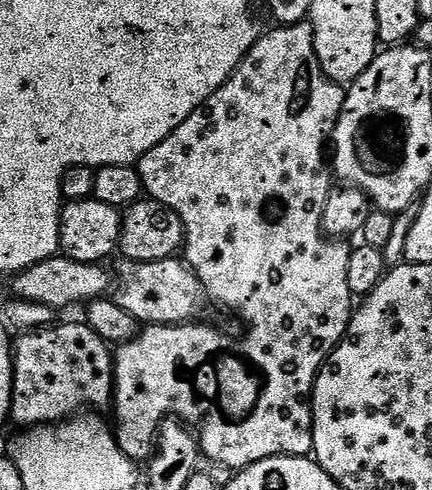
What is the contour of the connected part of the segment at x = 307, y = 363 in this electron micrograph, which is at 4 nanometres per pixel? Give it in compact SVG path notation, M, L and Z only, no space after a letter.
M309 21L294 26L277 26L266 29L257 43L245 53L245 58L235 68L235 72L216 90L210 98L199 107L167 140L163 140L151 152L147 152L137 163L141 173L141 185L144 193L152 201L162 202L179 217L185 229L183 258L187 265L197 274L203 284L206 295L229 310L238 310L249 321L249 334L242 338L232 338L229 334L220 334L213 326L202 324L182 324L180 326L145 326L137 337L122 346L116 347L113 359L113 400L111 410L117 413L115 437L119 448L128 458L141 464L154 453L157 432L161 423L170 416L186 424L201 422L199 441L202 455L221 466L230 466L230 471L240 472L257 462L268 458L304 458L313 452L313 385L322 364L331 356L331 352L343 339L353 319L355 295L347 284L347 260L350 247L344 241L326 236L321 228L323 204L331 189L331 166L327 161L327 143L333 137L333 129L341 115L345 103L346 87L340 82L333 82L325 75L315 56L315 36L313 25Z

